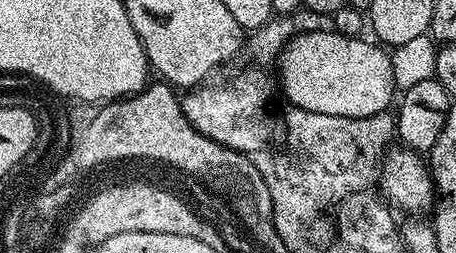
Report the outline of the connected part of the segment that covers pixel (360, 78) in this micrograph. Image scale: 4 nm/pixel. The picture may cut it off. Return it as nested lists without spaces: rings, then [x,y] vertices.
[[[310,29],[314,30],[307,34],[293,35],[276,59],[278,78],[282,81],[282,90],[290,101],[289,105],[307,109],[308,112],[342,117],[374,116],[381,110],[390,110],[396,98],[391,55],[381,45],[373,41],[366,42],[365,37],[349,38],[343,34],[335,34],[333,29]]]

